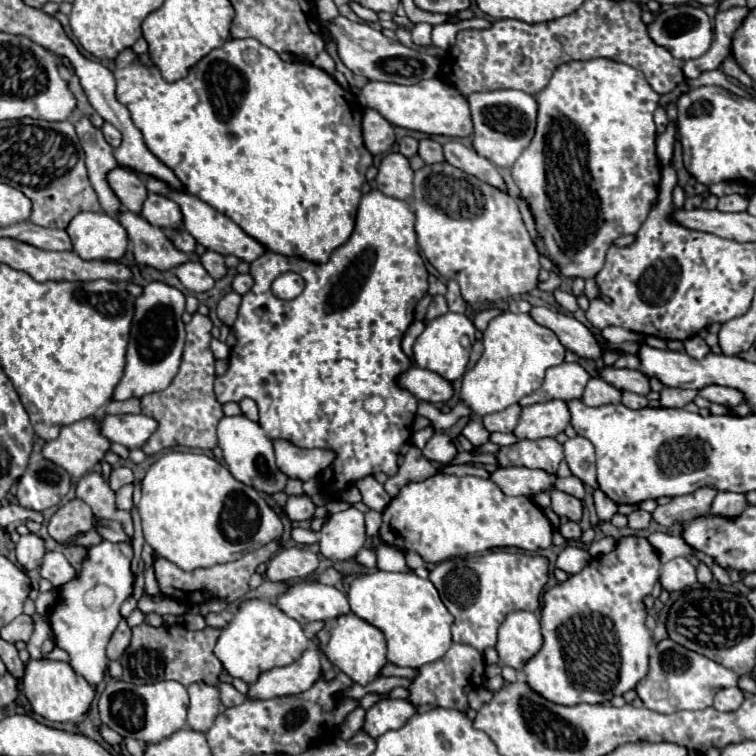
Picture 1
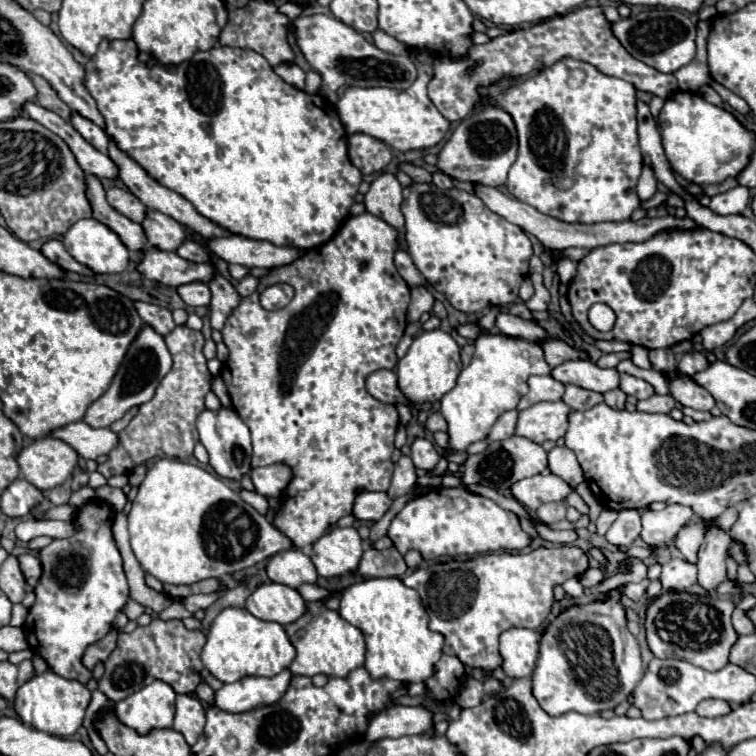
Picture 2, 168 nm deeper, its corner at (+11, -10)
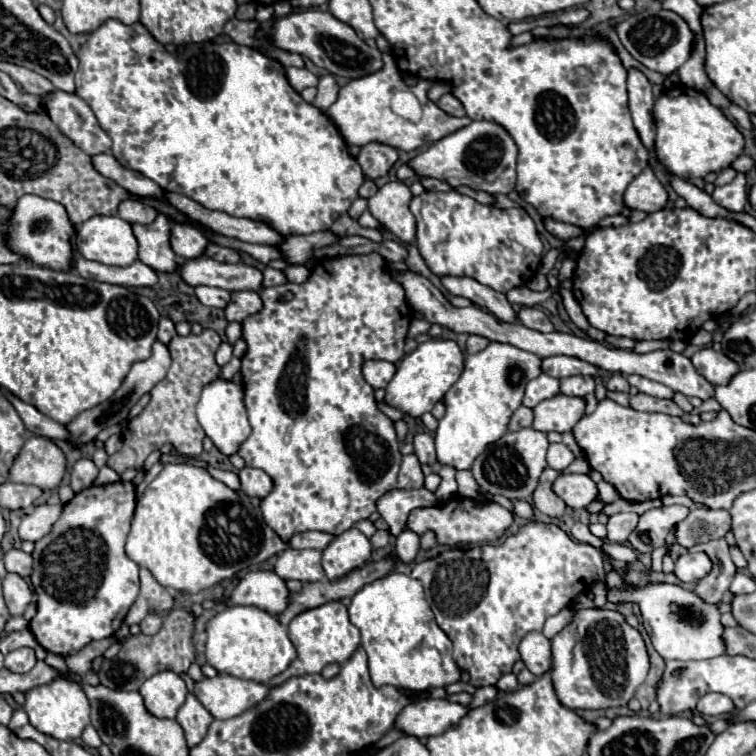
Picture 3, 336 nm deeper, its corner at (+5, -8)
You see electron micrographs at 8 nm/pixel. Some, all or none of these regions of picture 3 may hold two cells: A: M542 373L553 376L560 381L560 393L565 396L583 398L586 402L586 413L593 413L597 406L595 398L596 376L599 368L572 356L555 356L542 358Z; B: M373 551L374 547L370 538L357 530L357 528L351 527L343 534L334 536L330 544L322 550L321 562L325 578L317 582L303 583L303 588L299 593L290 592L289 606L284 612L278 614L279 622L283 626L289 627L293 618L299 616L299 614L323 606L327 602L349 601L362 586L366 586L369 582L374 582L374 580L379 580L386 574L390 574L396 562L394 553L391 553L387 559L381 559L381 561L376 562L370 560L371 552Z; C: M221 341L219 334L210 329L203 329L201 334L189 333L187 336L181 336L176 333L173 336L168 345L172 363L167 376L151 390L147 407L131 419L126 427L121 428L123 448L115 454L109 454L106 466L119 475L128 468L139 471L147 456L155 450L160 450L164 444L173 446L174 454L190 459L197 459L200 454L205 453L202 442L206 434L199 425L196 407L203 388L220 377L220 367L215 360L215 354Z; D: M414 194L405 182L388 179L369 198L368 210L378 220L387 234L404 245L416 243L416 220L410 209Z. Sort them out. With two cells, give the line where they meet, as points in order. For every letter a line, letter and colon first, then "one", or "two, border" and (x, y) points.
A: two, border (592, 378), (587, 375), (578, 374), (564, 377), (560, 381)
B: two, border (370, 560), (336, 579), (325, 578)
C: one
D: one

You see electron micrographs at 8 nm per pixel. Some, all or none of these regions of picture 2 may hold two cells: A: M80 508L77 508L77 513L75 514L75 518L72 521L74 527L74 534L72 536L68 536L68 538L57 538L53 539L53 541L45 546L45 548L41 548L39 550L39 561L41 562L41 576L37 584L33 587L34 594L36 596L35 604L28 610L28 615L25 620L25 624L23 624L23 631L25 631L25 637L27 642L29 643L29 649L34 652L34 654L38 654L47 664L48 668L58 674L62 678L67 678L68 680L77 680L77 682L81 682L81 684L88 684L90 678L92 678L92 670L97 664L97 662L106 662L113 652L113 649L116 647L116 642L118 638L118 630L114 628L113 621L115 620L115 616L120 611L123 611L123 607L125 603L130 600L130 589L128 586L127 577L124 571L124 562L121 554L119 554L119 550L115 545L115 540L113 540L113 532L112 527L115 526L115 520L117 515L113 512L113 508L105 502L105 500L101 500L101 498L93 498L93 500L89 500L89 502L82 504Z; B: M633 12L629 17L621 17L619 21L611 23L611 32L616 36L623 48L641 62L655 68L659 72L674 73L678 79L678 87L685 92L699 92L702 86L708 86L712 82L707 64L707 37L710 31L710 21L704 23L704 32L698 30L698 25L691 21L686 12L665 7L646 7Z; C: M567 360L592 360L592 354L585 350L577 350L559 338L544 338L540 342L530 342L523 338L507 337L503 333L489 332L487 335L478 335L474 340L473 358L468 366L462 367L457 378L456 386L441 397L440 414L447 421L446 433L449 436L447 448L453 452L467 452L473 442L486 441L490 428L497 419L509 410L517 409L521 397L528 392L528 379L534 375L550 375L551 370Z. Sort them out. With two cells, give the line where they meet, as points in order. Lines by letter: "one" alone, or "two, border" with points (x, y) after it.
A: two, border (113, 628), (104, 636), (94, 641), (82, 654), (80, 661), (91, 671)
B: two, border (697, 29), (695, 33), (694, 56), (685, 65), (673, 72)
C: two, border (536, 342), (542, 350), (544, 361), (551, 369)

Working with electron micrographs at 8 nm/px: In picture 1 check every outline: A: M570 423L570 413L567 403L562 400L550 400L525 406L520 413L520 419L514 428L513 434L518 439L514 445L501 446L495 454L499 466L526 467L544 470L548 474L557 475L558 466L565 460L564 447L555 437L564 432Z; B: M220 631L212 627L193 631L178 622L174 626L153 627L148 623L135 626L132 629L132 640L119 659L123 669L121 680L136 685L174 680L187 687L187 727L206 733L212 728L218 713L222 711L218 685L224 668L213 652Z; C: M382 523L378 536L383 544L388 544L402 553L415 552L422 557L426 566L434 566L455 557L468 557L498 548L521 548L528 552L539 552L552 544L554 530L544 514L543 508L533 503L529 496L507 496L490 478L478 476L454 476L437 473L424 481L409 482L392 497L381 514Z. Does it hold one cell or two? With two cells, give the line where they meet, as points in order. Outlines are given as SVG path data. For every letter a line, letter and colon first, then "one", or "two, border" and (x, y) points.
A: two, border (554, 438), (548, 436), (537, 439), (520, 439), (518, 441)
B: two, border (217, 685), (196, 681), (186, 686)
C: one

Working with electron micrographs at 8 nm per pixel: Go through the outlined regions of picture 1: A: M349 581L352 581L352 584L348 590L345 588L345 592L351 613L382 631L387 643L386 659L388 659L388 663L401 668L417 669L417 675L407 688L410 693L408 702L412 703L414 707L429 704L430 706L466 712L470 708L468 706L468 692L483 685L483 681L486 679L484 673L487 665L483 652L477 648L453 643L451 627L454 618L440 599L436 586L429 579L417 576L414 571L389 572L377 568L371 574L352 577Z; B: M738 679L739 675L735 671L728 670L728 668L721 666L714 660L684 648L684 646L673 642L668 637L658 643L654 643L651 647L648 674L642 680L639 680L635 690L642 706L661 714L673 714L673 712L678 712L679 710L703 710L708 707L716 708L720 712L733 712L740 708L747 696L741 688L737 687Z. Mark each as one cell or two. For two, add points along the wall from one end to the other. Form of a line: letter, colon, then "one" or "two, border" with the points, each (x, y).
A: two, border (452, 642), (443, 656), (424, 663), (417, 669)
B: two, border (736, 686), (722, 687), (713, 696), (713, 706)

